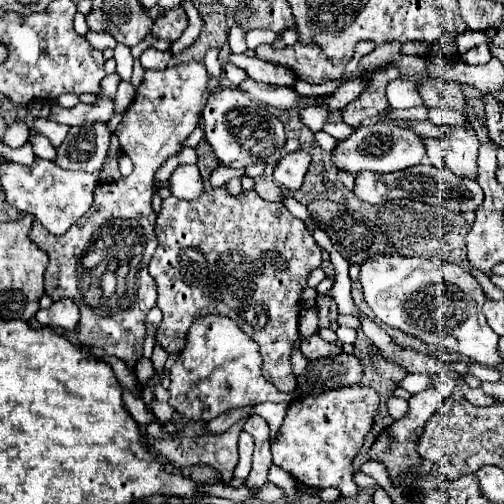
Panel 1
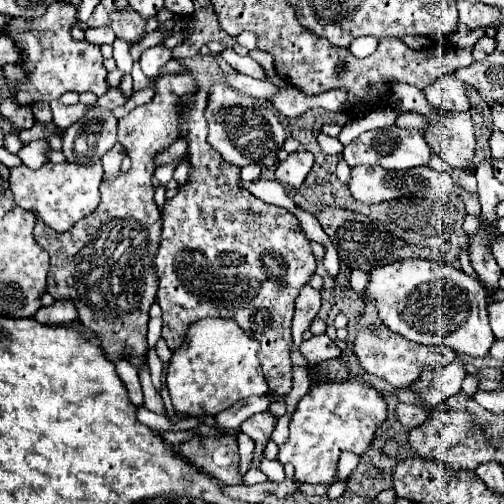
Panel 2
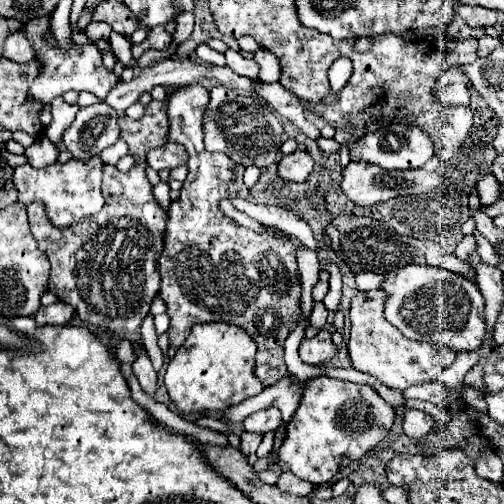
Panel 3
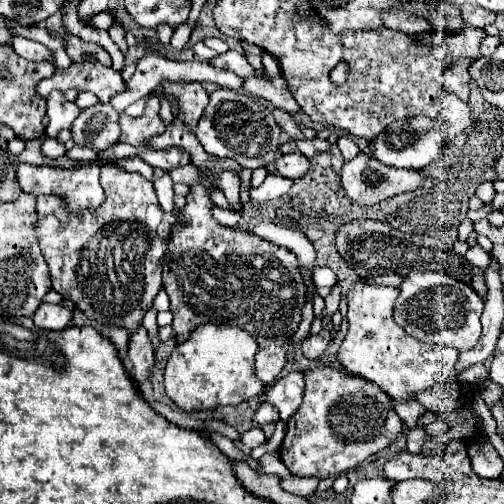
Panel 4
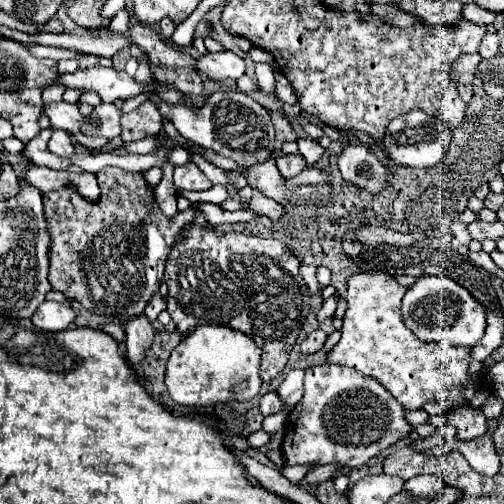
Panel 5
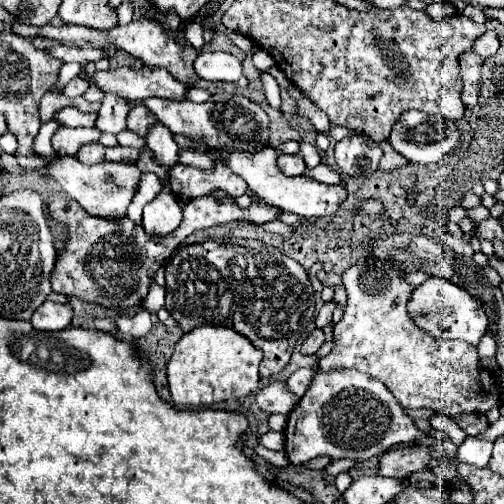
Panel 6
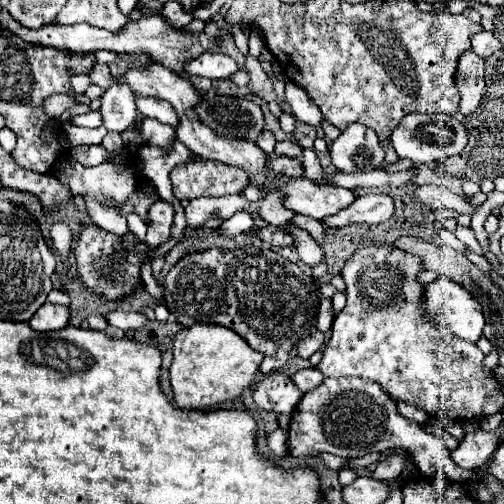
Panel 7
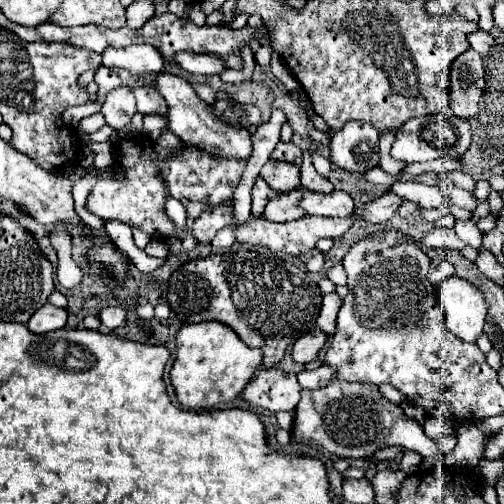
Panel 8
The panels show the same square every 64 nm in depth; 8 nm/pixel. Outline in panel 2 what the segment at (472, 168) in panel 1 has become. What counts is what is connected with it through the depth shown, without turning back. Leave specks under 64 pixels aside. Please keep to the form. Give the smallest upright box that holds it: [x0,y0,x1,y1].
[426,112,476,168]

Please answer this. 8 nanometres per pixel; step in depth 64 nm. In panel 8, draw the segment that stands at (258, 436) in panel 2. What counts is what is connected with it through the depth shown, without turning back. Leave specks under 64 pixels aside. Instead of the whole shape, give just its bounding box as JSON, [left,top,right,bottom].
[244,368,300,412]

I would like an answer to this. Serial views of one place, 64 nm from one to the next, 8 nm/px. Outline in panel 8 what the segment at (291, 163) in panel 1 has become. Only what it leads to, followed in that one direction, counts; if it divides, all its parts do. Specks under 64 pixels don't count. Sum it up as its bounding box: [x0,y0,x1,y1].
[260,160,300,192]

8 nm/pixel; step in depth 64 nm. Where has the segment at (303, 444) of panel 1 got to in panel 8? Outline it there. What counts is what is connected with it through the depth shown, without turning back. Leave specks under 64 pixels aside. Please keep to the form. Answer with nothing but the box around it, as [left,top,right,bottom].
[292,380,442,468]

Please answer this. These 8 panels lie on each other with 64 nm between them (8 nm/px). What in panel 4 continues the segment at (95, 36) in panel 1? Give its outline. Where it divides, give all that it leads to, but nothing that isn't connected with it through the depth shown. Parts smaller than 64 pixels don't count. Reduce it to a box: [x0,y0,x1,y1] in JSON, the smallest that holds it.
[90,12,114,30]

